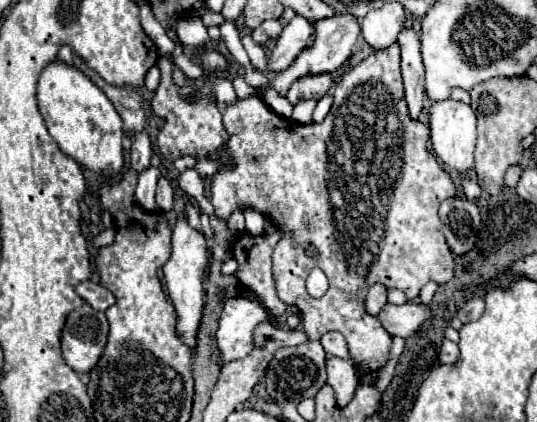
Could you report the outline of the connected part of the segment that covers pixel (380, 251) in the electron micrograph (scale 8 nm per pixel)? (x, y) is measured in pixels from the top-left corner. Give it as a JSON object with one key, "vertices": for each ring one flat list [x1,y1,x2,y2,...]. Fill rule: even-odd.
{"vertices":[[394,43,388,49,376,51,348,71,338,81,334,105,320,125,300,125,284,119,270,111,258,97,228,105,222,113,222,123,230,135,226,149,232,167,220,169,210,177,208,189,216,217,226,221,236,209,250,209,270,217,282,231,282,239,272,253,278,297,286,305,300,309,302,327,310,341,318,341,328,331,340,331,348,341,350,361,358,381,374,385,390,357,392,337,386,335,380,321,364,309,368,287,382,283,384,287,404,291,408,299,416,299,428,281,444,285,454,273,454,255,446,245,438,207,444,199,456,197,456,185,428,151,428,125,408,115,400,75,400,47],[308,245,318,249,318,257,306,253],[314,267,320,267,330,283,320,299,310,297,306,291,306,277]]}

